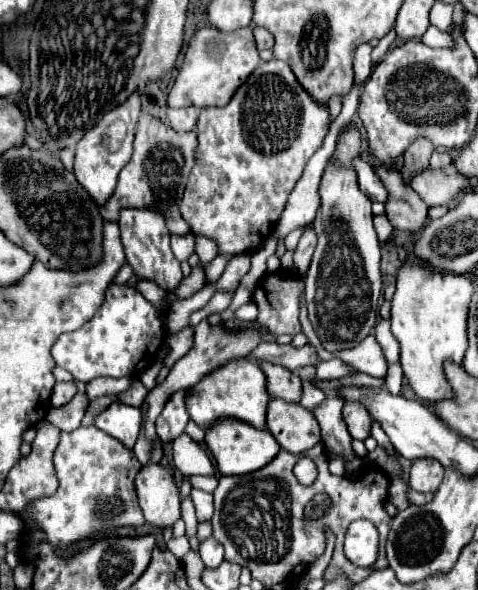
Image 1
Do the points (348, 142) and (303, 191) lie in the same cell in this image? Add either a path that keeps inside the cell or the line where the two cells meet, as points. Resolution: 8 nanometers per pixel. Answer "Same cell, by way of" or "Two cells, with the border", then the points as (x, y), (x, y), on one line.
Two cells, with the border (312, 225), (321, 206), (319, 189), (326, 166), (332, 160), (331, 155), (336, 151), (336, 144), (343, 129), (352, 123)

